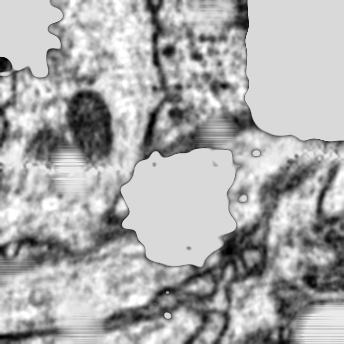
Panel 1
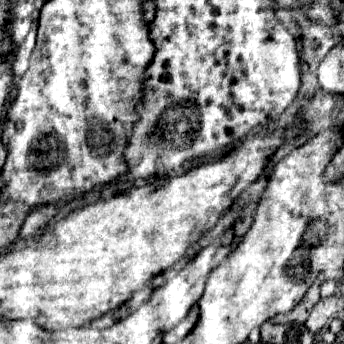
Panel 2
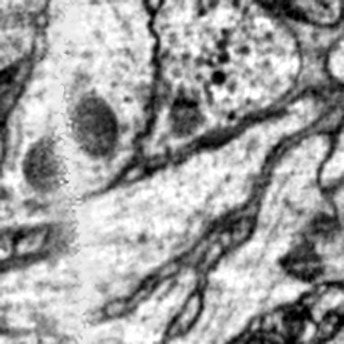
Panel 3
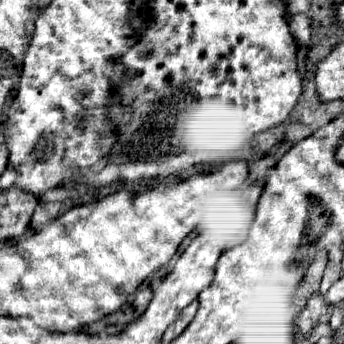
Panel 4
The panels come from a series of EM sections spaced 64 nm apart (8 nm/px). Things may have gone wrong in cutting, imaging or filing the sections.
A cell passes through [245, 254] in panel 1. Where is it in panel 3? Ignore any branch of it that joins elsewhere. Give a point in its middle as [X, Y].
[240, 231]

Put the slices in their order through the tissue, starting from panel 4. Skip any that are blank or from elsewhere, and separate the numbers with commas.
4, 2, 3, 1

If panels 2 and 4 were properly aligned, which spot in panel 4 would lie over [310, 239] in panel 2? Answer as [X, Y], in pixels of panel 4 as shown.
[313, 231]

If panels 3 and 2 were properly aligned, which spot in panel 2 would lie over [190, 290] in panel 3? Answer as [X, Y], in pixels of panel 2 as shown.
[190, 298]

